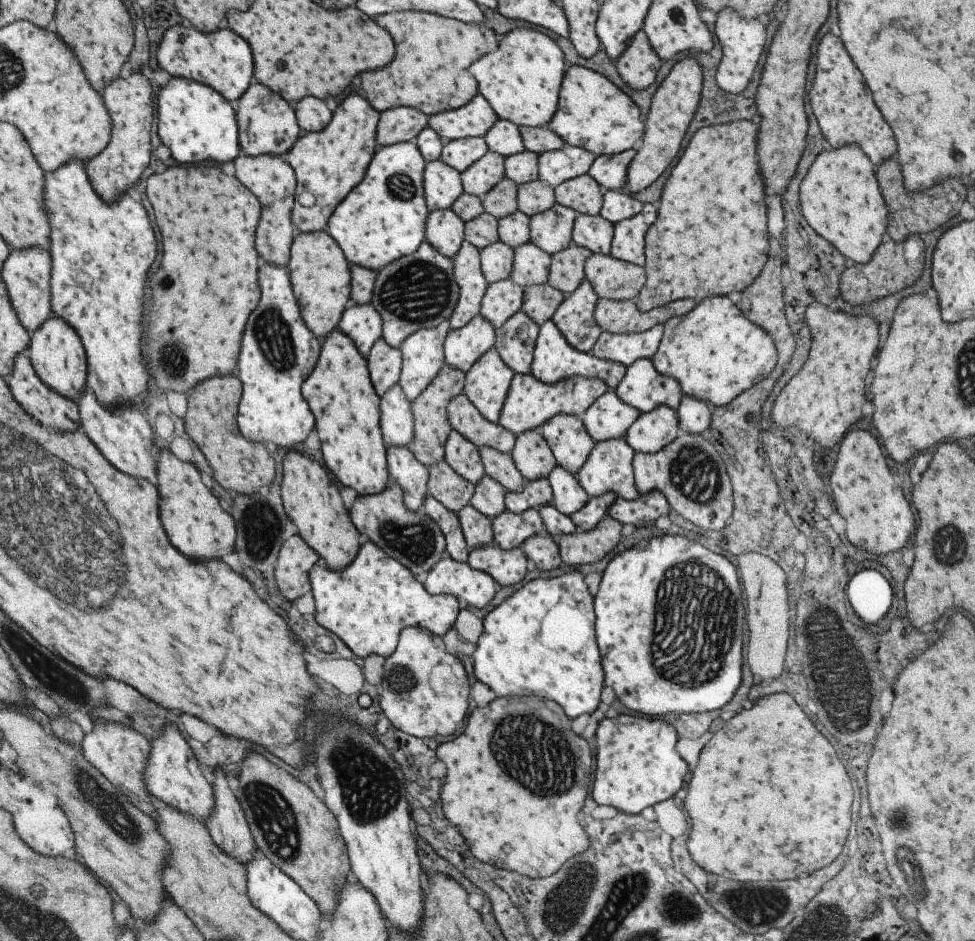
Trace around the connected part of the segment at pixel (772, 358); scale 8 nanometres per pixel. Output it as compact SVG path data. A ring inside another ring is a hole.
M714 296L702 300L690 314L665 323L662 341L651 362L658 374L670 376L680 384L683 396L723 407L766 378L777 360L777 348L770 334L746 318L730 298Z

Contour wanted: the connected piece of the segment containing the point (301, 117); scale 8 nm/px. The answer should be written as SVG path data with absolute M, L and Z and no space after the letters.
M312 96L296 102L294 111L302 133L324 130L330 124L333 116L324 100L318 100Z

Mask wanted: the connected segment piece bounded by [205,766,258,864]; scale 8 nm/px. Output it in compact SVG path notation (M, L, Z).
M220 766L214 768L214 775L216 777L214 784L212 784L214 812L206 820L205 826L210 832L210 837L214 840L214 844L222 852L236 858L242 864L250 862L252 854L255 854L258 849L244 812L228 786L226 775Z

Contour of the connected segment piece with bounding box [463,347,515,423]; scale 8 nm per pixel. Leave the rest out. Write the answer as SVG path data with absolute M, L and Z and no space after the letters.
M493 347L465 374L463 393L486 420L499 423L514 376Z

